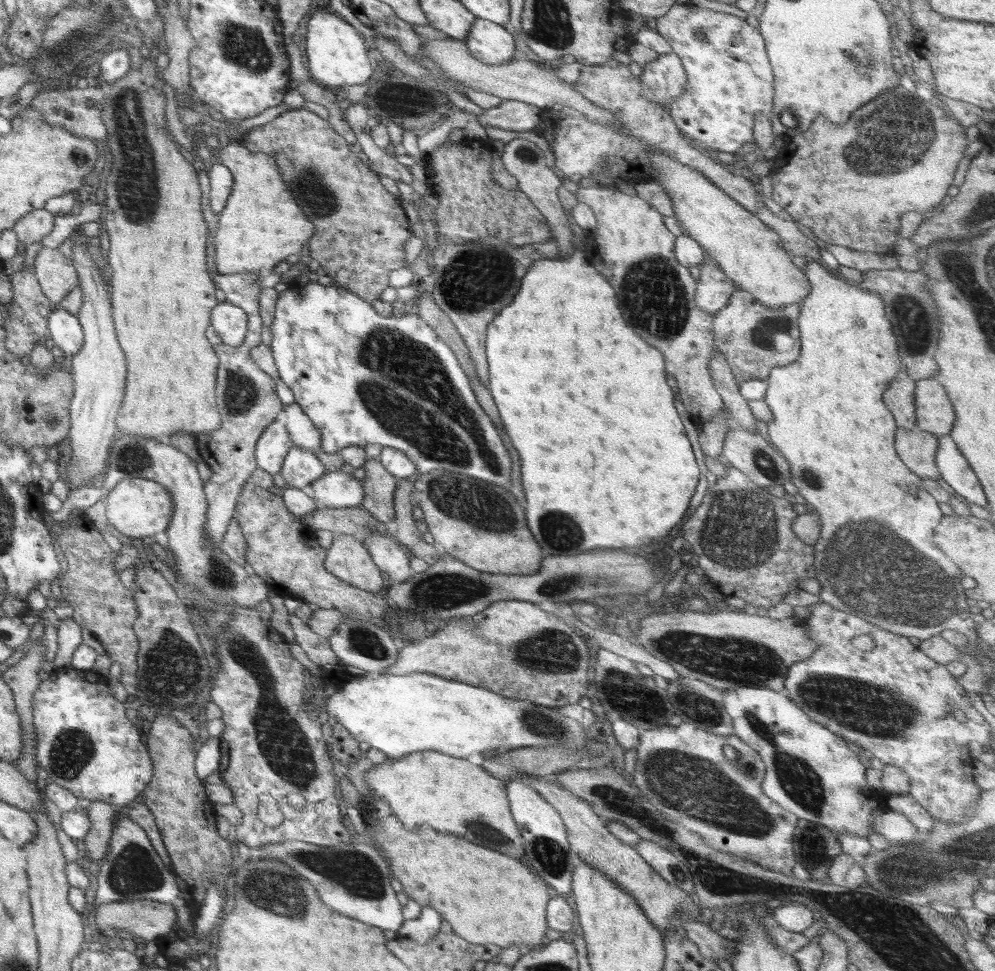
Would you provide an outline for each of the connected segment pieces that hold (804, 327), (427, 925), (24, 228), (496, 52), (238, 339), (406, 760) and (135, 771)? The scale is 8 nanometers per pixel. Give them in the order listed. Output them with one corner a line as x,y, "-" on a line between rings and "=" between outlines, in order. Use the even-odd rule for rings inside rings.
808,260
804,275
809,280
811,289
810,293
801,301
802,310
798,315
799,337
800,337
800,352
798,358
788,364
788,366
776,366
770,372
767,381
767,389
765,392
766,404
772,411
773,418
767,422
768,438
773,446
776,447
783,457
790,464
791,480
789,488
794,491
797,497
808,504
820,518
822,518
821,531
816,544
812,546
815,552
815,569
816,578
821,582
821,593
818,596
821,602
825,602
838,610
845,613
852,613
861,619
868,618
868,622
876,622
876,626
884,626
884,630
892,631
892,634
902,635
905,637
915,636
921,641
932,636
939,635
943,630
957,630
962,634
972,638
976,636
974,626
978,626
972,619
973,614
970,613
969,606
966,604
965,590
960,588
960,580
962,580
962,572
950,562
948,556
944,556
942,550
938,550
938,546
932,542
932,534
934,534
934,526
938,526
942,513
936,499
927,493
922,487
923,479
914,474
898,458
897,450
894,450
894,438
897,429
895,418
890,414
882,402
882,396
888,388
888,384
896,378
898,370
900,370
900,356
898,356
898,347
896,346
896,337
892,332
892,325
885,313
884,300
874,294
874,292
866,292
857,284
850,283
840,277
835,272
832,272
825,265
-
914,484
919,485
919,491
916,496
906,494
906,488
=
431,906
420,911
420,916
414,920
405,920
398,930
399,938
410,938
419,945
430,942
437,935
441,925
441,916
=
46,209
33,210
15,222
17,240
22,246
40,243
54,229
55,215
=
477,18
468,31
465,42
469,53
487,65
501,65
514,60
514,33
508,26
=
222,302
211,314
211,325
224,345
240,346
247,333
247,315
238,306
=
424,751
410,753
402,759
391,761
386,759
367,771
364,780
370,793
363,795
363,802
373,804
372,796
374,794
380,796
384,802
388,802
394,816
408,828
428,822
438,832
460,834
471,844
502,852
516,860
524,858
524,839
520,836
520,831
514,822
504,783
491,776
482,766
474,765
464,758
452,758
437,751
=
66,668
56,672
53,678
49,678
42,681
38,690
35,692
34,705
32,705
32,711
35,712
36,733
37,742
39,743
38,760
40,766
47,772
47,782
57,784
58,786
69,790
76,798
86,798
88,800
105,800
108,804
114,805
117,809
126,805
136,796
140,796
145,789
147,789
148,783
152,779
152,759
146,752
146,746
142,744
140,736
138,736
138,730
130,724
130,720
126,718
126,710
122,706
122,702
118,702
110,692
106,692
106,684
94,684
94,682
88,682
84,676
84,671
79,671
74,668

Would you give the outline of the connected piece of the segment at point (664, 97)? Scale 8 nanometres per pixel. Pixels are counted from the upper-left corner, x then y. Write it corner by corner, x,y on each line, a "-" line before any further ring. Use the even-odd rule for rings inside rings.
675,52
659,54
656,60
648,62
642,68
642,75
638,76
642,96
658,103
662,108
684,92
687,74

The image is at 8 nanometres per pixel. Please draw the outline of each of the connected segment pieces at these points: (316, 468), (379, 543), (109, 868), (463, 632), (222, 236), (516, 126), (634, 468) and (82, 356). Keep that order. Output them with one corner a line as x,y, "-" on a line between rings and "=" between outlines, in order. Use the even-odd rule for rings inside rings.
293,445
284,459
281,474
287,486
302,489
324,476
326,470
314,452
=
373,532
363,543
368,547
376,566
389,574
394,585
406,582
413,575
410,566
412,557
408,549
394,542
390,536
=
119,815
116,818
109,842
109,850
104,860
97,863
97,865
94,867
94,873
98,880
98,890
93,907
104,903
122,902
126,900
152,900
168,903
175,907
177,916
180,919
181,927
186,932
193,932
193,919
196,918
197,912
188,908
185,899
180,896
181,892
177,882
175,881
175,875
164,866
164,863
154,851
150,839
147,837
144,829
141,826
138,826
138,824
136,824
132,819
128,818
128,816
=
508,599
494,602
472,616
449,618
446,626
435,633
401,644
397,661
380,675
438,674
554,709
576,704
584,696
589,658
586,641
575,627
543,611
537,603
=
232,140
224,148
219,148
219,158
224,166
227,166
234,175
234,189
227,202
228,210
224,210
224,214
218,214
218,228
213,234
214,252
216,258
216,270
220,275
228,274
250,274
262,273
269,274
276,265
285,261
288,256
300,252
304,242
314,234
314,226
312,222
308,222
308,218
304,216
304,212
298,208
296,198
286,192
286,184
284,178
281,177
276,159
265,152
256,152
248,150
239,140
=
505,100
477,116
483,128
498,127
504,130
530,131
541,121
541,108
519,100
=
574,252
568,260
557,258
535,261
534,266
524,276
522,288
518,290
516,298
488,326
485,346
490,366
488,390
494,396
494,402
500,410
500,418
512,438
512,444
522,458
522,486
528,502
526,522
534,540
546,556
574,556
588,550
604,548
630,548
630,551
639,552
644,545
661,540
680,523
689,509
690,498
696,492
700,473
692,445
688,442
684,426
674,410
674,393
666,383
664,357
656,348
648,346
642,338
638,338
632,328
622,320
612,286
590,266
584,252
=
80,226
70,235
70,239
72,239
71,262
79,274
78,283
84,295
84,302
80,306
80,312
78,312
77,317
82,323
85,339
79,352
69,357
67,362
75,383
74,396
71,398
70,404
71,429
68,434
68,439
72,442
71,446
72,450
74,450
74,456
72,456
72,466
67,468
68,479
65,481
69,487
69,492
74,490
74,488
90,486
89,482
96,475
99,475
106,466
108,450
111,450
110,446
113,445
112,442
115,442
114,434
118,432
115,420
124,398
124,380
126,380
126,359
123,350
120,348
114,320
112,320
111,294
108,294
108,287
104,284
104,280
100,278
98,268
96,268
90,252
86,248
88,238
92,238
92,235
82,235

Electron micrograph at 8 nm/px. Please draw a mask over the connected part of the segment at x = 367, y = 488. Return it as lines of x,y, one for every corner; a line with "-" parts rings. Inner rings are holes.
378,458
367,460
363,468
365,478
361,506
374,519
384,524
391,522
395,518
393,500
399,479
392,476

